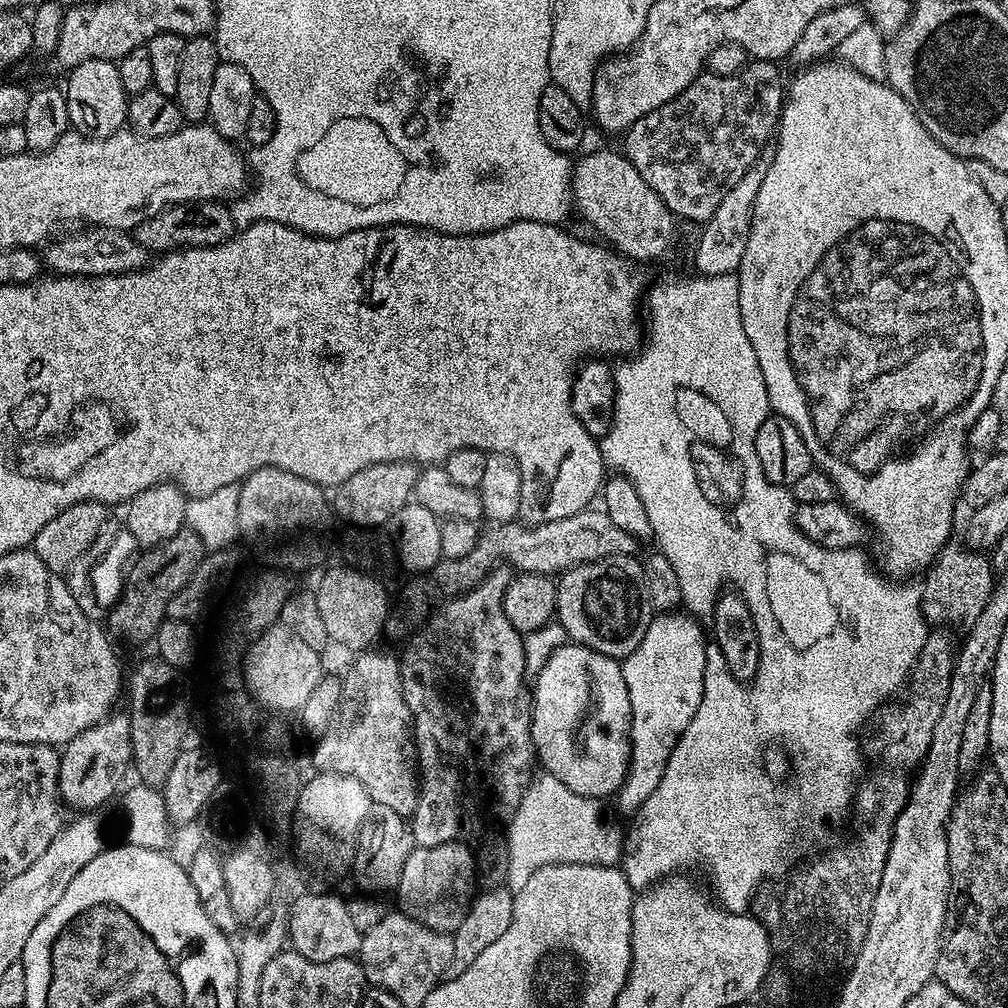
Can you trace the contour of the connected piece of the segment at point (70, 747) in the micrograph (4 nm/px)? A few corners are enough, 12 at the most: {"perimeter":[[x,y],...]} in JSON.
{"perimeter":[[113,711],[60,752],[60,798],[100,810],[130,772],[134,720]]}

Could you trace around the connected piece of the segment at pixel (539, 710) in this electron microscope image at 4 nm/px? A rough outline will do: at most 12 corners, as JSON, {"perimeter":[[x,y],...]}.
{"perimeter":[[569,642],[535,673],[532,737],[574,794],[620,791],[619,659]]}

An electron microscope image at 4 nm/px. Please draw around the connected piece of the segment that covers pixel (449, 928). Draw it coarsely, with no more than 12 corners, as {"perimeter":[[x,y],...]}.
{"perimeter":[[413,848],[394,889],[399,911],[455,933],[467,914],[474,852]]}

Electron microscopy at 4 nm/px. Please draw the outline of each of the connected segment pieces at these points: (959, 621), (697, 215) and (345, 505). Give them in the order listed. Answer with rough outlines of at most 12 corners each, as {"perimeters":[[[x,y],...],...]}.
{"perimeters":[[[949,542],[919,589],[929,625],[957,630],[986,610],[991,559]],[[767,63],[701,74],[623,155],[681,221],[709,220],[773,139]],[[378,462],[335,489],[335,515],[391,525],[413,499],[420,468]]]}

